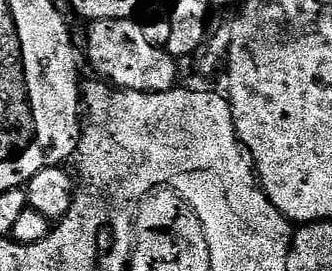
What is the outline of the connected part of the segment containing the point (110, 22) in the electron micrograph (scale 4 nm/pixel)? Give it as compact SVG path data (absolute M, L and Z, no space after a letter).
M134 17L130 18L96 18L90 23L87 30L87 50L85 46L85 58L91 61L93 69L99 73L102 81L117 86L121 90L136 90L146 94L156 94L172 89L175 82L176 59L167 53L166 49L155 46L145 36L142 25Z

